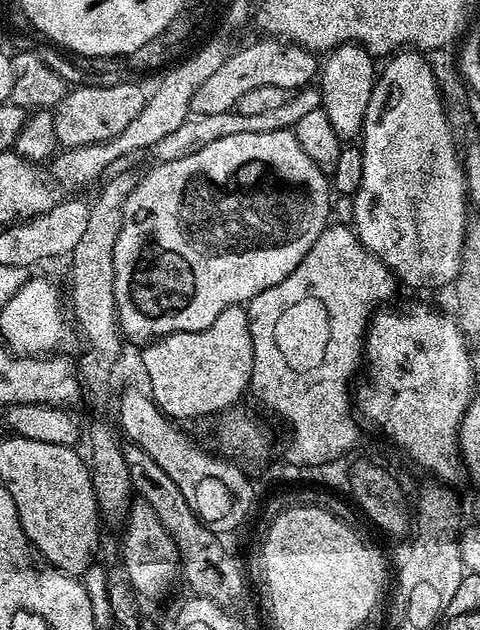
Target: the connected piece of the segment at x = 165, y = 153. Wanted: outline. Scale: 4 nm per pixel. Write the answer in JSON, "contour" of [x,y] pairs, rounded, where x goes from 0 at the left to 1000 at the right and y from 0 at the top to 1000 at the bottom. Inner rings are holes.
{"contour":[[[658,135],[627,138],[621,144],[610,144],[588,160],[588,167],[577,167],[571,173],[560,173],[548,179],[513,183],[500,176],[473,176],[471,179],[438,179],[435,183],[400,183],[363,211],[346,211],[333,224],[313,235],[313,246],[325,259],[346,256],[371,256],[371,249],[396,249],[396,243],[413,243],[413,237],[429,237],[429,230],[456,224],[460,217],[488,217],[488,211],[571,211],[573,208],[606,208],[621,198],[633,183],[669,175],[667,140]]]}

